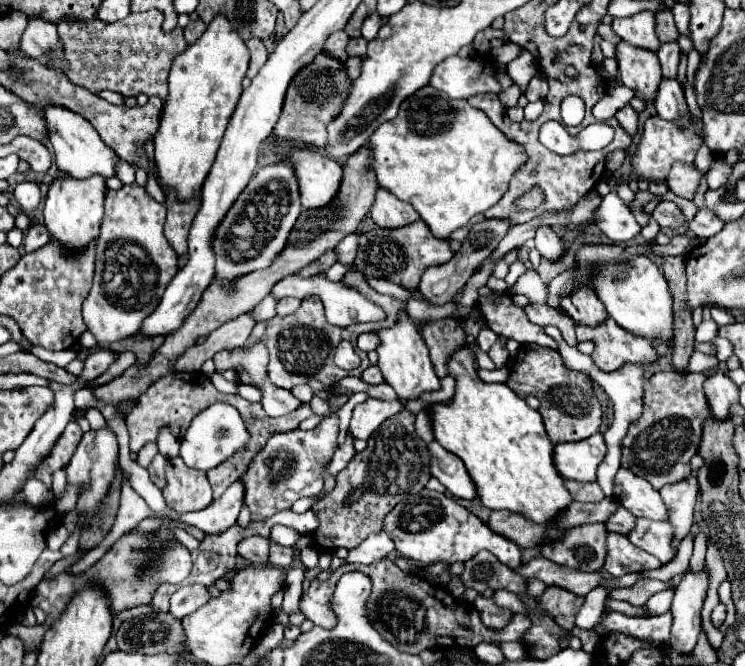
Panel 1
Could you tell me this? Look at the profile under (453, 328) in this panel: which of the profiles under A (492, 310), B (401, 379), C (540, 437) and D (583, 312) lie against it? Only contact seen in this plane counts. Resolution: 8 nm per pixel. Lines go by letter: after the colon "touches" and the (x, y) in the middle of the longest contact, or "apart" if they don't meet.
A: apart
B: touches (428, 354)
C: touches (453, 355)
D: apart

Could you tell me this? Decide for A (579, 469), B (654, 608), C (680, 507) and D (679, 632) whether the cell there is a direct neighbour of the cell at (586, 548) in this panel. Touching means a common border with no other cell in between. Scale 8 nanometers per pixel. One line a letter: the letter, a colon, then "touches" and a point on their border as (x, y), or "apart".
A: apart
B: apart
C: apart
D: apart

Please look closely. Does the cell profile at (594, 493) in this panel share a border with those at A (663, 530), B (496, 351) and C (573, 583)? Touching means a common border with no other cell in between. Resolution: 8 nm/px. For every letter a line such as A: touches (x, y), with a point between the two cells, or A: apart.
A: apart
B: apart
C: apart

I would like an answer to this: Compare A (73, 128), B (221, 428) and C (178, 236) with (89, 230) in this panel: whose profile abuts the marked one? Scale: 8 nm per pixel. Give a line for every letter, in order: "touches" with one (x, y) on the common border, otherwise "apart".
A: touches (86, 178)
B: apart
C: apart

